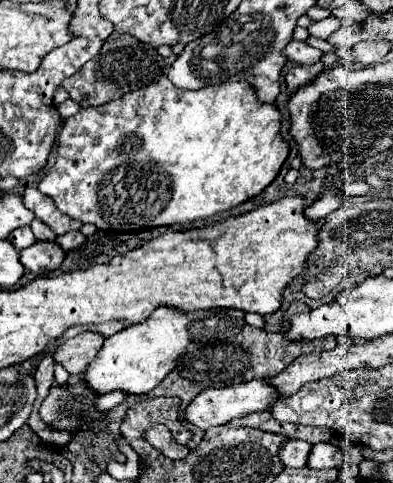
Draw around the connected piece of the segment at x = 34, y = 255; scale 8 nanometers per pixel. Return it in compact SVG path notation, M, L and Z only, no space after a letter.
M34 242L30 248L20 250L22 266L32 274L46 274L56 270L66 252L56 242Z

